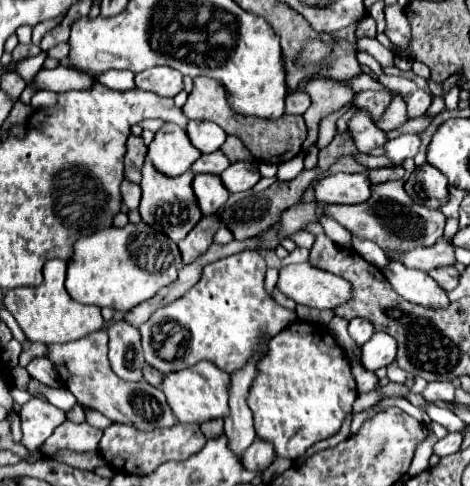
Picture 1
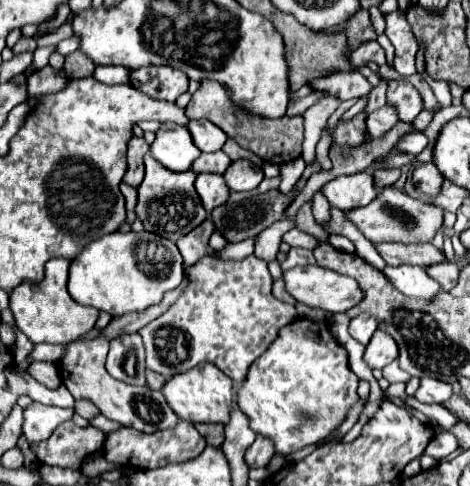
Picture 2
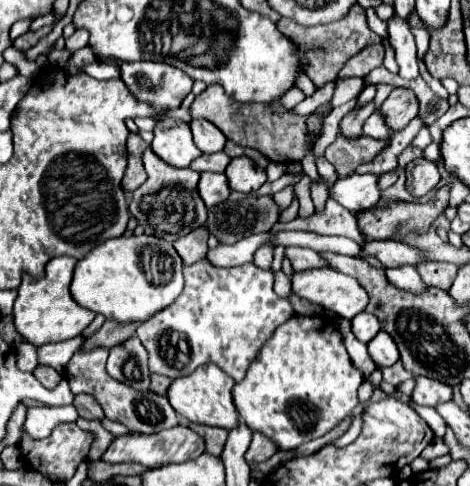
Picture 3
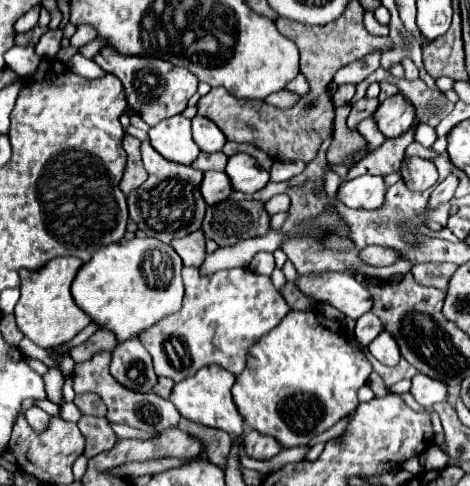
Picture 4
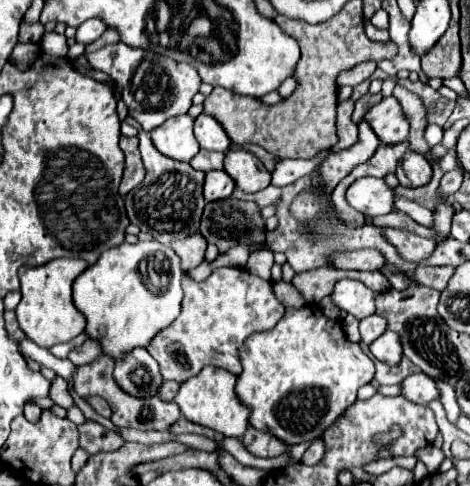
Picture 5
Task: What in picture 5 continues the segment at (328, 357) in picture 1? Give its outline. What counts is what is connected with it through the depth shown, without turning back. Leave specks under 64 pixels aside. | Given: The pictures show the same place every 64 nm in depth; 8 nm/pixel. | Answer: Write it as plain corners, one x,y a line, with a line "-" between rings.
316,304
286,308
280,324
244,340
238,356
244,372
238,376
236,392
240,400
252,408
250,424
262,432
274,434
288,446
318,438
350,404
356,402
356,390
374,378
374,362
362,352
360,344
350,342
342,322
326,318

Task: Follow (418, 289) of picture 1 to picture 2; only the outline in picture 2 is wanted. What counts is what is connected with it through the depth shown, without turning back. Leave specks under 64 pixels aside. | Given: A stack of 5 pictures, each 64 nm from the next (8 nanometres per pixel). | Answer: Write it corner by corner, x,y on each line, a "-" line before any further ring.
386,266
382,272
406,296
426,298
428,300
440,290
438,282
432,280
424,272
424,268
416,268
416,266

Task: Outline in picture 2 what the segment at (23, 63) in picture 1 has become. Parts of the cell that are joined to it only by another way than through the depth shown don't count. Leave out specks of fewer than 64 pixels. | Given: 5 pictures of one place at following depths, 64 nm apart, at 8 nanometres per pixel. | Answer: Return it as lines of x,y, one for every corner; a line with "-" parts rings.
56,46
38,47
33,54
31,66
35,70
40,70
48,64
49,57
56,50

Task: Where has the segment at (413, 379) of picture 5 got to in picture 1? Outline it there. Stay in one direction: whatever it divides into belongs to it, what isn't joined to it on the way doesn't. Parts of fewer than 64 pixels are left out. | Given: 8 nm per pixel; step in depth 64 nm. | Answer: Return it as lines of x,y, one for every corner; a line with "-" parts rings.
428,382
428,386
422,390
422,398
426,402
452,402
454,386
452,382

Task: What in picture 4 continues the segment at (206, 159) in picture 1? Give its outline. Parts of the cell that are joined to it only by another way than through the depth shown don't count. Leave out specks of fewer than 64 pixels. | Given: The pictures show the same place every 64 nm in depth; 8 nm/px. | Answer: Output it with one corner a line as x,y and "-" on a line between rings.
200,152
200,156
192,162
192,168
208,172
208,170
224,170
228,156
224,152
216,152
216,154
206,154

